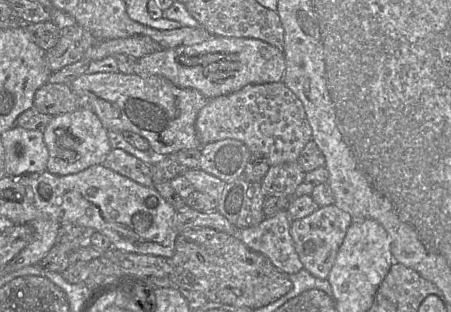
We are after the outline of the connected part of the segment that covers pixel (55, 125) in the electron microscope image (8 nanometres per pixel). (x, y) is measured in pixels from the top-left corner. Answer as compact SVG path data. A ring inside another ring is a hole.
M89 107L53 116L43 131L43 138L48 149L46 171L55 175L76 174L102 164L112 150L109 132Z

